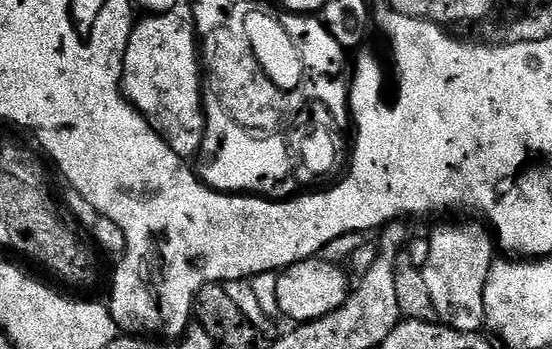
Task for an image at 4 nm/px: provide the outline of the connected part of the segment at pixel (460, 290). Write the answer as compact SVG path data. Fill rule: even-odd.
M480 225L438 226L428 241L428 262L422 265L435 312L463 333L477 332L484 325L484 288L494 264L493 234Z

